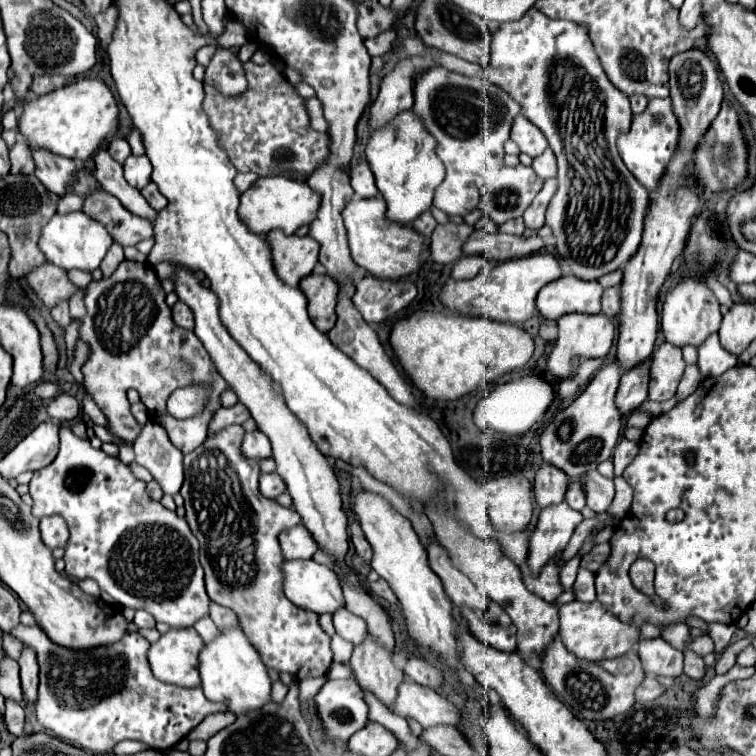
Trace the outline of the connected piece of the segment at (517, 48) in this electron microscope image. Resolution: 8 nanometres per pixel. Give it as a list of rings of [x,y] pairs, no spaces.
[[[529,8],[521,20],[501,24],[493,34],[491,66],[485,70],[485,80],[505,90],[521,106],[521,114],[545,134],[557,156],[559,190],[547,210],[547,224],[557,238],[561,260],[573,274],[581,274],[585,280],[599,280],[601,276],[623,268],[641,244],[643,222],[651,198],[627,170],[615,148],[617,136],[629,130],[633,114],[629,98],[617,90],[603,72],[587,26],[565,20],[547,20],[537,8]]]

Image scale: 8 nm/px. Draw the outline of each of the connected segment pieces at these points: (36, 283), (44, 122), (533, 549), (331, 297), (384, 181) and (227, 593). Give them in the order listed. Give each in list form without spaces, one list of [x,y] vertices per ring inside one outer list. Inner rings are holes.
[[[45,262],[43,266],[35,268],[25,278],[47,308],[55,306],[59,300],[69,300],[69,296],[77,292],[77,288],[69,282],[67,272],[63,272],[63,268],[57,268],[51,262]]]
[[[97,78],[75,80],[43,98],[31,98],[19,116],[19,134],[31,148],[47,148],[71,160],[95,156],[101,144],[119,130],[119,108],[109,86]]]
[[[567,502],[541,510],[537,528],[529,540],[529,568],[533,574],[539,574],[543,564],[569,544],[581,520],[581,512],[575,512]]]
[[[309,274],[299,282],[301,292],[307,298],[307,312],[311,314],[311,322],[315,324],[315,328],[319,328],[319,332],[327,334],[333,324],[335,324],[335,306],[337,306],[337,282],[331,276],[321,276],[321,274]]]
[[[399,112],[383,128],[377,128],[365,148],[369,168],[375,176],[375,184],[387,202],[387,218],[393,222],[409,224],[421,212],[431,208],[435,188],[443,182],[445,168],[435,154],[437,142],[427,132],[423,120],[413,112]]]
[[[241,426],[223,428],[215,434],[209,434],[207,440],[193,452],[185,454],[183,460],[185,482],[181,488],[181,496],[185,498],[185,510],[187,510],[185,518],[191,526],[191,532],[197,536],[201,544],[199,560],[205,570],[207,594],[213,602],[237,612],[241,620],[241,628],[247,634],[247,640],[259,652],[267,668],[289,672],[297,680],[303,680],[309,674],[323,676],[331,666],[331,656],[333,656],[329,648],[331,638],[321,630],[319,616],[315,612],[297,608],[287,600],[287,596],[283,596],[283,574],[281,574],[283,556],[277,536],[283,530],[301,524],[301,520],[293,508],[283,508],[281,504],[277,504],[277,500],[269,500],[259,492],[261,470],[257,462],[243,456],[241,452],[243,434],[245,430]]]

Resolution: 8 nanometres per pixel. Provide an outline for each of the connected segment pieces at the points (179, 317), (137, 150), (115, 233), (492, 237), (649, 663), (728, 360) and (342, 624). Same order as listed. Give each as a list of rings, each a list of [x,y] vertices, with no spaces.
[[[179,300],[171,310],[173,310],[175,324],[179,324],[179,326],[183,326],[187,330],[193,330],[193,312],[191,312],[191,308],[185,302]]]
[[[133,130],[133,132],[127,136],[127,142],[129,142],[129,146],[131,146],[131,152],[133,152],[133,155],[143,155],[145,148],[143,148],[143,140],[141,140],[141,136],[139,136],[137,130]]]
[[[103,188],[85,198],[83,212],[101,222],[121,246],[135,246],[145,238],[153,238],[153,224],[127,212],[119,200],[115,200],[111,194],[105,194]]]
[[[475,230],[469,240],[463,244],[463,254],[481,254],[487,260],[513,260],[527,254],[535,254],[545,248],[541,236],[517,236],[517,234],[487,234],[485,230]]]
[[[641,638],[639,640],[639,658],[643,668],[651,676],[671,676],[677,678],[683,674],[683,652],[673,648],[667,640],[659,638]]]
[[[711,334],[701,346],[699,346],[699,370],[707,376],[721,376],[727,368],[733,368],[737,364],[737,356],[727,352],[719,344],[719,336]]]
[[[339,610],[333,614],[333,624],[335,630],[341,638],[345,638],[347,642],[351,642],[353,646],[359,646],[365,638],[367,638],[367,624],[363,618],[351,614],[349,610]]]

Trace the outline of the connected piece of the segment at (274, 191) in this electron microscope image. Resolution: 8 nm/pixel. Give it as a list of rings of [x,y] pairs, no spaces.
[[[267,176],[257,178],[257,182],[241,194],[239,220],[243,220],[253,234],[269,234],[271,230],[279,228],[289,236],[297,228],[311,224],[311,218],[315,218],[317,210],[319,194],[315,194],[305,182],[297,182],[287,176]]]

